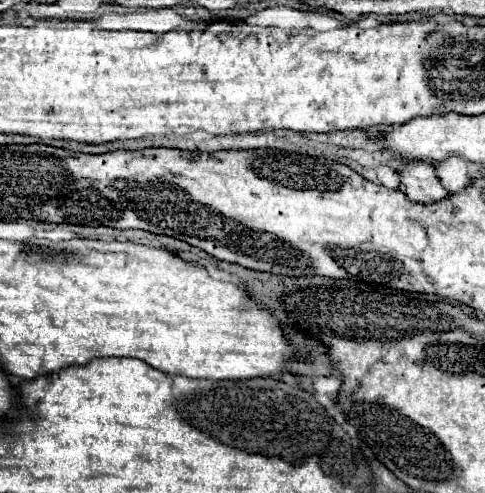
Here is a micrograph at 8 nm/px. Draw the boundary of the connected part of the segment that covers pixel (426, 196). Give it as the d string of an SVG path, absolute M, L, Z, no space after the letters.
M404 163L400 173L400 189L410 201L416 203L434 203L448 195L448 191L440 185L436 171L430 163Z

